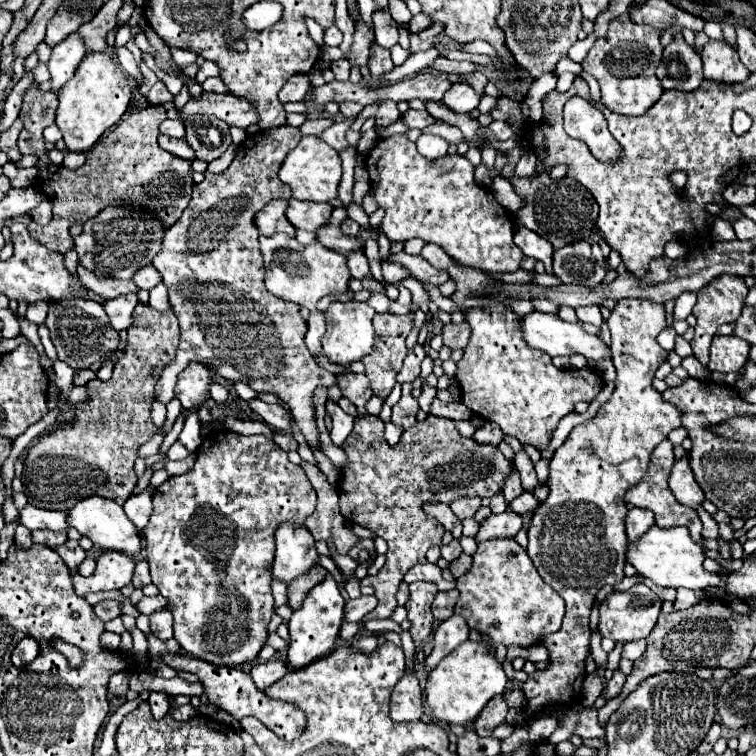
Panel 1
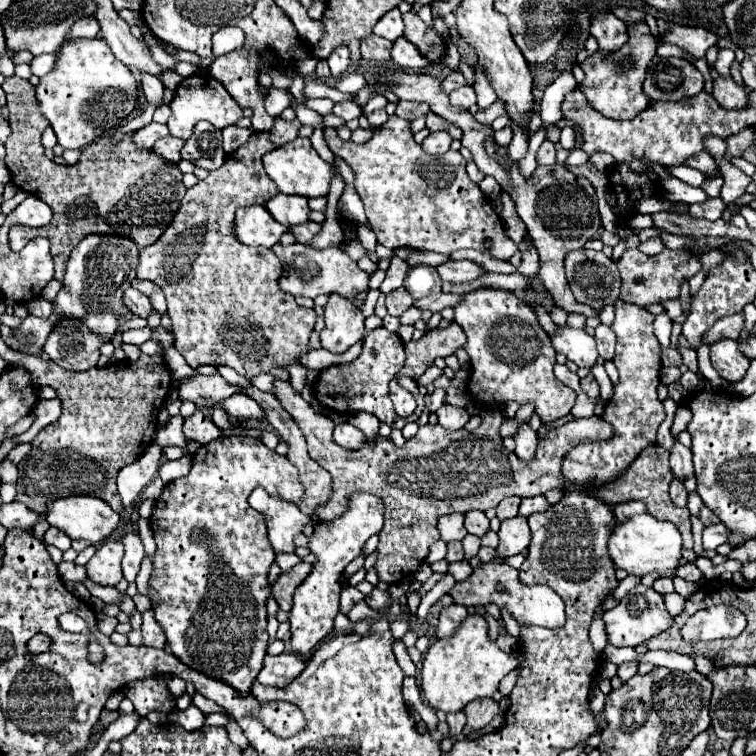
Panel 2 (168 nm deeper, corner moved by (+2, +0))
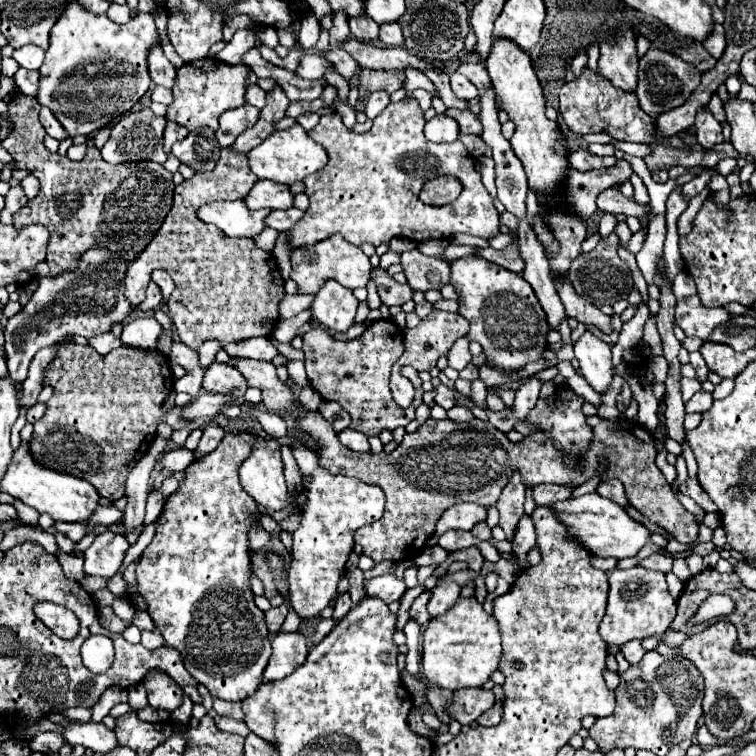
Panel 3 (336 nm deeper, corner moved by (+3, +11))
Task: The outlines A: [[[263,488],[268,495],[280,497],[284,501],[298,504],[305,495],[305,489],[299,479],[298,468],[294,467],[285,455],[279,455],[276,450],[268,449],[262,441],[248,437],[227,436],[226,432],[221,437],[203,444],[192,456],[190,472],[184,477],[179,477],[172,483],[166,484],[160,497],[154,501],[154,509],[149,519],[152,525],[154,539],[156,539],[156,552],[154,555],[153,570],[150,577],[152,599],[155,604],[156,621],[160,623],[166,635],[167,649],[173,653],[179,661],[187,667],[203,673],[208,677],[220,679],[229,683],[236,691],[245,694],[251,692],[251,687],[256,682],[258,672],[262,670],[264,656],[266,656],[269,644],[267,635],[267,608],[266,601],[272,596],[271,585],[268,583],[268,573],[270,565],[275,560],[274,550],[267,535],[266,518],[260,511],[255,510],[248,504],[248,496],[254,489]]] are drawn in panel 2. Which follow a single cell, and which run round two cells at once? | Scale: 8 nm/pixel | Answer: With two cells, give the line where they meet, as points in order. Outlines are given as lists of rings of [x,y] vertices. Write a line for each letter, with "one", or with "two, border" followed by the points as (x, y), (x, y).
A: one

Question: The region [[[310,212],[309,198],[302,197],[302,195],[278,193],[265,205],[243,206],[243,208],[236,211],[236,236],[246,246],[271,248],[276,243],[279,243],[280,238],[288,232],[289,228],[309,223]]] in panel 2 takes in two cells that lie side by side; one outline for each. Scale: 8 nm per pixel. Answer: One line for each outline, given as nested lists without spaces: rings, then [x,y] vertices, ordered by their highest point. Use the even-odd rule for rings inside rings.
[[[278,193],[265,207],[282,226],[292,228],[310,222],[309,198],[302,195]]]
[[[265,205],[243,206],[236,211],[236,236],[246,246],[271,248],[288,230],[289,227],[274,219]]]

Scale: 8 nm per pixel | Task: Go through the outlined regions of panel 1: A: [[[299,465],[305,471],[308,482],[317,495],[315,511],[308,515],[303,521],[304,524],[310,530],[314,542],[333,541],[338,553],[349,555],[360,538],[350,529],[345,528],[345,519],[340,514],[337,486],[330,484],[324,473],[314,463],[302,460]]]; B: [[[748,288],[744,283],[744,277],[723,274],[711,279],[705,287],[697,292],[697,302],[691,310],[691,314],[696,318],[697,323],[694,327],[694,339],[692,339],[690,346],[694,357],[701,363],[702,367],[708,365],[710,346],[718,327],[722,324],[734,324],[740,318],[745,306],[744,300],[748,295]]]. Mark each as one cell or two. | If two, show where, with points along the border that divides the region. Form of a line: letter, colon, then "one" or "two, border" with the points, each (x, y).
A: one
B: one

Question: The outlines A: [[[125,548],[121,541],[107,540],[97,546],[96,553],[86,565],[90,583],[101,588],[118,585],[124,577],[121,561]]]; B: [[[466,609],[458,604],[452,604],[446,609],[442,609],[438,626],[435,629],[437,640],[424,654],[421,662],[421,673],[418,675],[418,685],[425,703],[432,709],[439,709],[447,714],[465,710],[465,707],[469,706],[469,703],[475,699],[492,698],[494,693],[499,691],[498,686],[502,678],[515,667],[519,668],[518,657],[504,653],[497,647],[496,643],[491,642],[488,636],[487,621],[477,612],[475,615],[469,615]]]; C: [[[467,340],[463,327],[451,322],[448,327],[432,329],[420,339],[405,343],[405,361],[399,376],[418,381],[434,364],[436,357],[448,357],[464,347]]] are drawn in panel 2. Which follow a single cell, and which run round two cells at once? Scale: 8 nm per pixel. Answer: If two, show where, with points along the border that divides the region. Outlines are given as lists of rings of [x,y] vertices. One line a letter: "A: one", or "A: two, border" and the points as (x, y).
A: one
B: two, border (468, 614), (451, 634), (437, 639)
C: one

